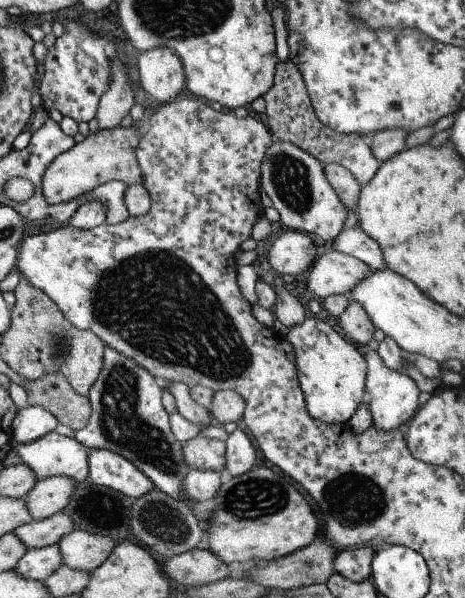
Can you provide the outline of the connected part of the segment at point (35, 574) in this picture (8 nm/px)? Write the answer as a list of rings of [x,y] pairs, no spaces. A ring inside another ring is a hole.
[[[58,543],[39,549],[28,549],[16,564],[16,572],[26,580],[46,580],[62,566],[62,554]]]

